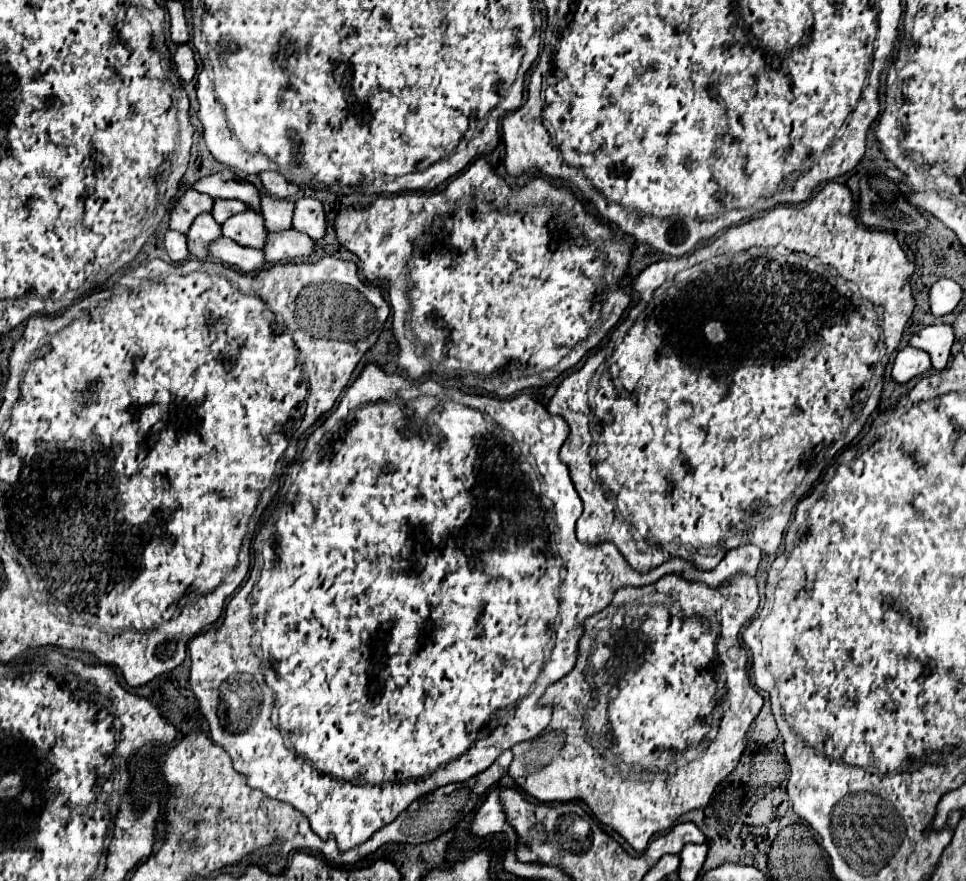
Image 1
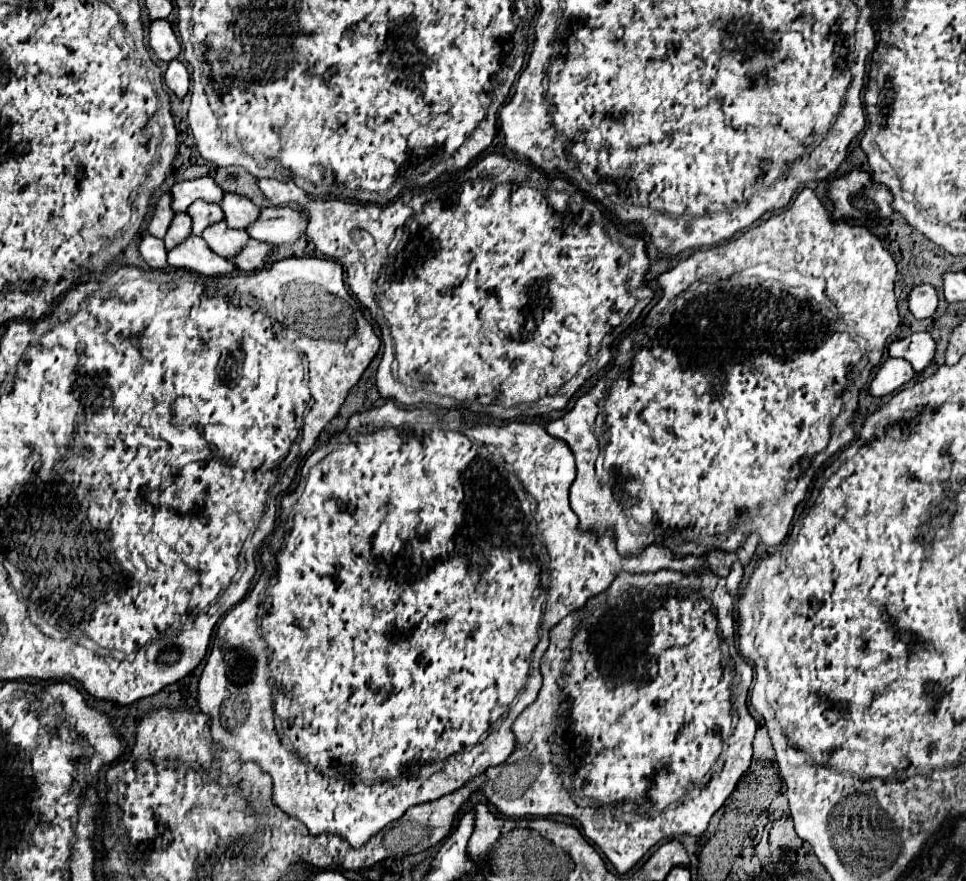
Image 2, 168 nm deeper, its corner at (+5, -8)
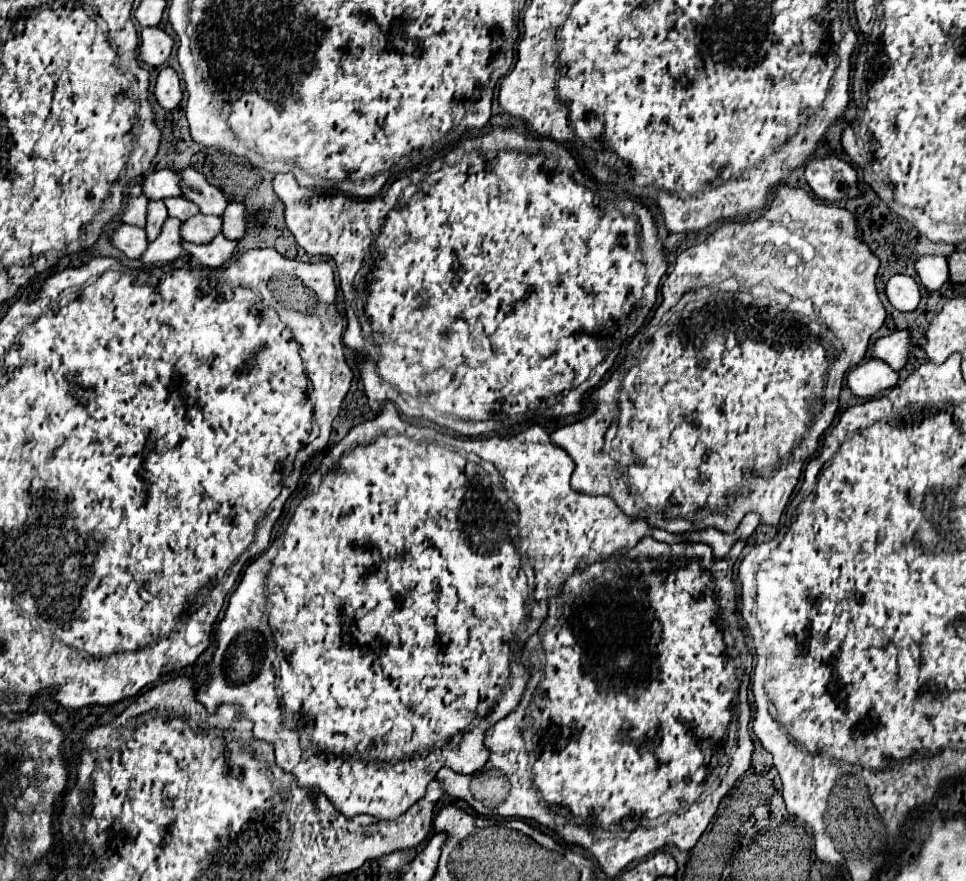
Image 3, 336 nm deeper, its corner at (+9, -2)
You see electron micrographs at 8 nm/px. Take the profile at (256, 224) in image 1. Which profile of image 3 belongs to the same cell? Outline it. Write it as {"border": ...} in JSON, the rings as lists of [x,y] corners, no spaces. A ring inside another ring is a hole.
{"border":[[[197,213],[195,217],[191,217],[183,223],[181,235],[189,243],[205,245],[207,241],[213,241],[215,235],[221,233],[221,229],[223,229],[223,219],[221,217],[211,217],[211,215]]]}

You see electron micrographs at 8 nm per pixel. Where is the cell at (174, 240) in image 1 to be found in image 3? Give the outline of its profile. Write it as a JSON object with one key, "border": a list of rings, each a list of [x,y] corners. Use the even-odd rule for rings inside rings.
{"border":[[[121,225],[113,235],[113,245],[123,251],[129,259],[139,259],[147,251],[147,233],[141,227]]]}

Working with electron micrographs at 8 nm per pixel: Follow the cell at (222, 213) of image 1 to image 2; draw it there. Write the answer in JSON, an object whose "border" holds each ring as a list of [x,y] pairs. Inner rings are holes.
{"border":[[[195,201],[189,209],[187,209],[187,215],[191,217],[193,225],[191,225],[191,231],[195,235],[201,235],[205,227],[209,227],[211,223],[219,223],[223,221],[223,211],[219,205],[213,205],[213,203],[203,203],[203,201]]]}

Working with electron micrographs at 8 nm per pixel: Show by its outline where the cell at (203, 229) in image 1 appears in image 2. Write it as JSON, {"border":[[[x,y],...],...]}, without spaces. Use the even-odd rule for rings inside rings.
{"border":[[[175,213],[173,221],[171,221],[169,229],[167,229],[167,235],[163,237],[167,251],[171,247],[175,247],[179,241],[183,241],[185,235],[189,235],[189,233],[191,233],[191,217],[187,213]]]}

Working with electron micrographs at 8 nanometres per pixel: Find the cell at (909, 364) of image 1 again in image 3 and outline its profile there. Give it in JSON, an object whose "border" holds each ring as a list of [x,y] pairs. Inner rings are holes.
{"border":[[[869,359],[857,365],[847,377],[847,385],[857,397],[875,397],[885,389],[895,387],[897,381],[899,373],[879,359]]]}

